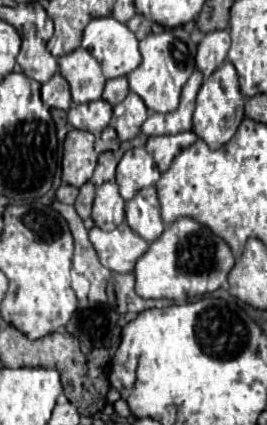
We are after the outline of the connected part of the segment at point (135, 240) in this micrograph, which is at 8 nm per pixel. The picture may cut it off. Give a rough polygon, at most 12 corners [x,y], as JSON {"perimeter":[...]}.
{"perimeter":[[128,223],[90,229],[104,267],[134,271],[148,243]]}

